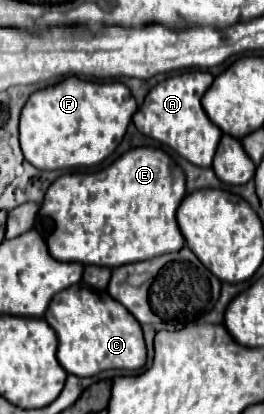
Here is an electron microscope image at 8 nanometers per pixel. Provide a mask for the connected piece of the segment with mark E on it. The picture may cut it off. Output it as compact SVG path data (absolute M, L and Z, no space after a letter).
M132 148L108 168L94 174L64 174L46 192L46 198L36 216L34 228L42 234L50 254L62 262L80 262L116 268L130 262L150 260L166 252L178 252L184 246L184 236L176 224L176 210L186 194L182 168L160 148Z

